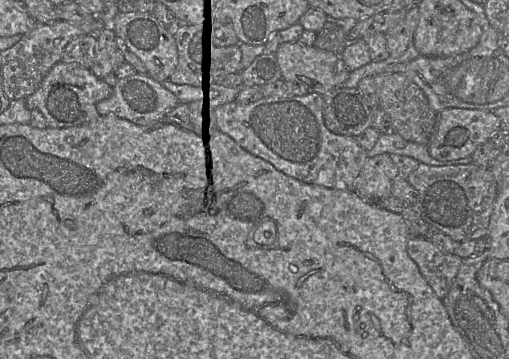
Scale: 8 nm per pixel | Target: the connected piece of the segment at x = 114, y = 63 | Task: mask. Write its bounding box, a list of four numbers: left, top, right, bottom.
[92,26,125,80]

